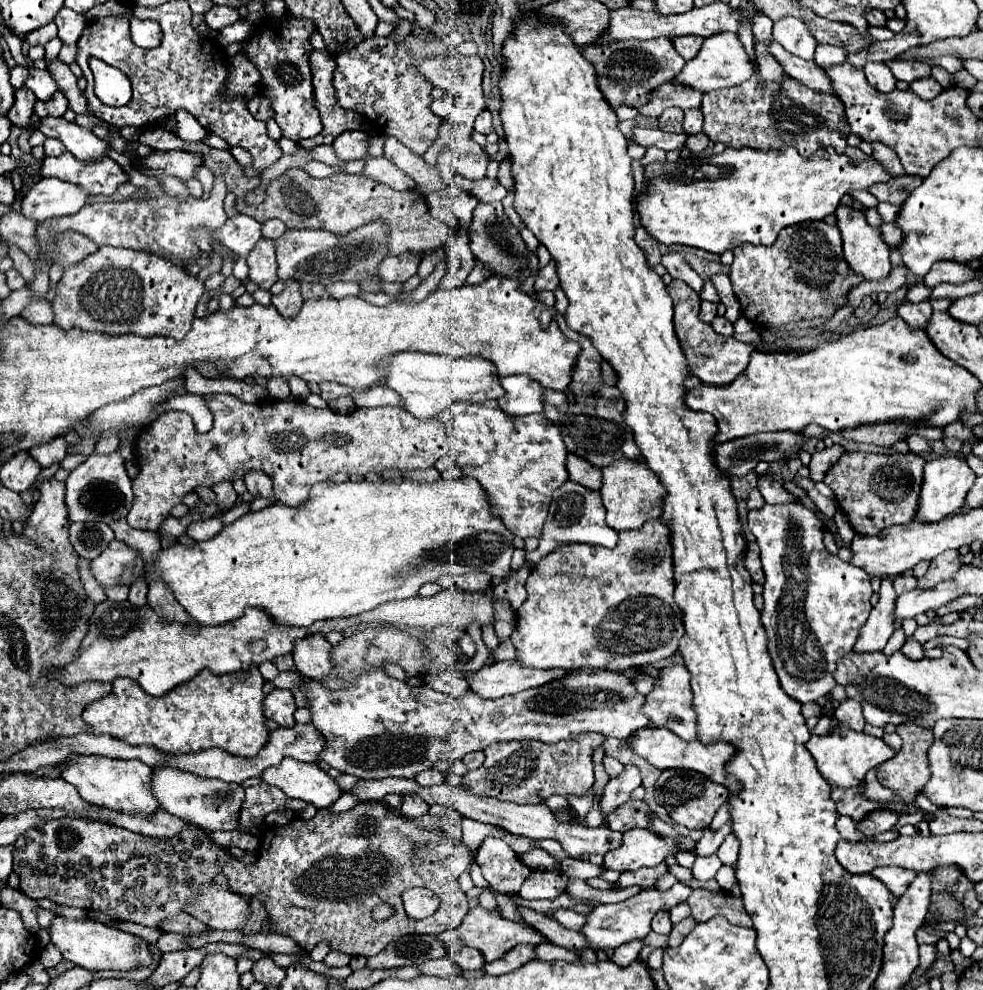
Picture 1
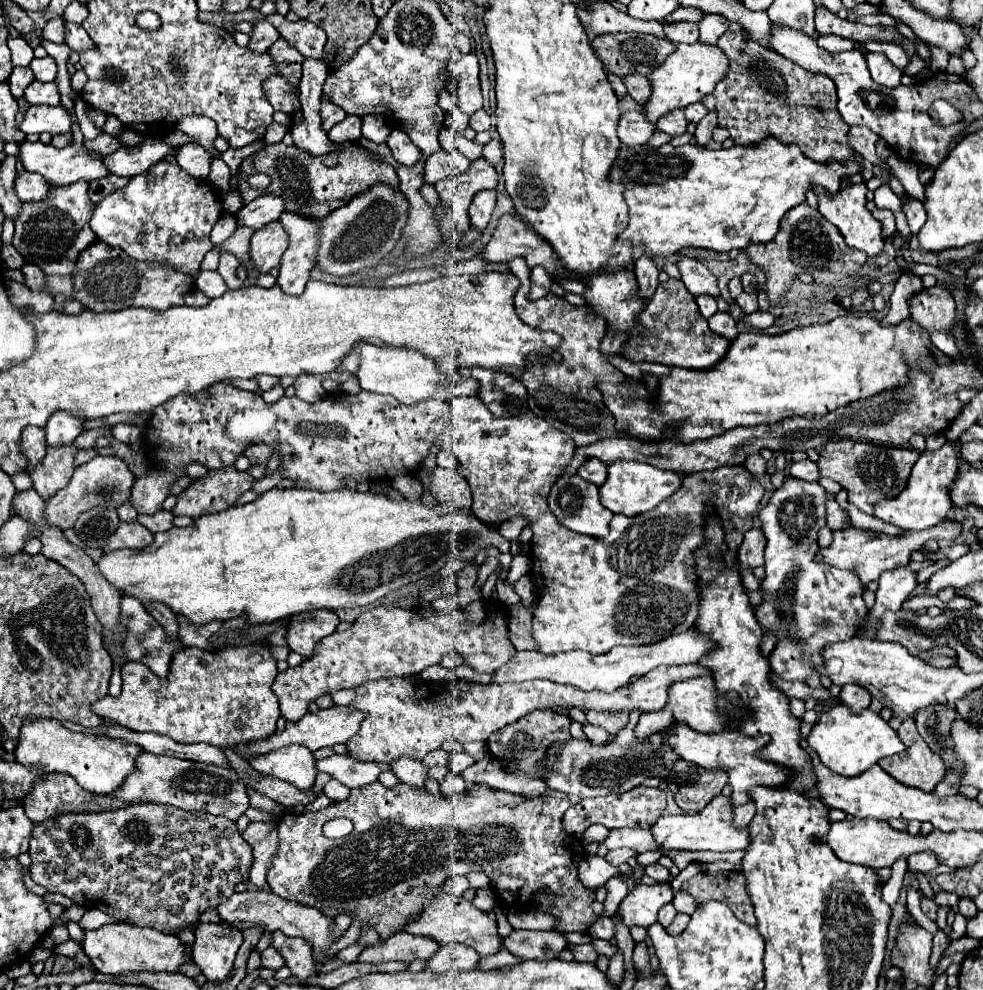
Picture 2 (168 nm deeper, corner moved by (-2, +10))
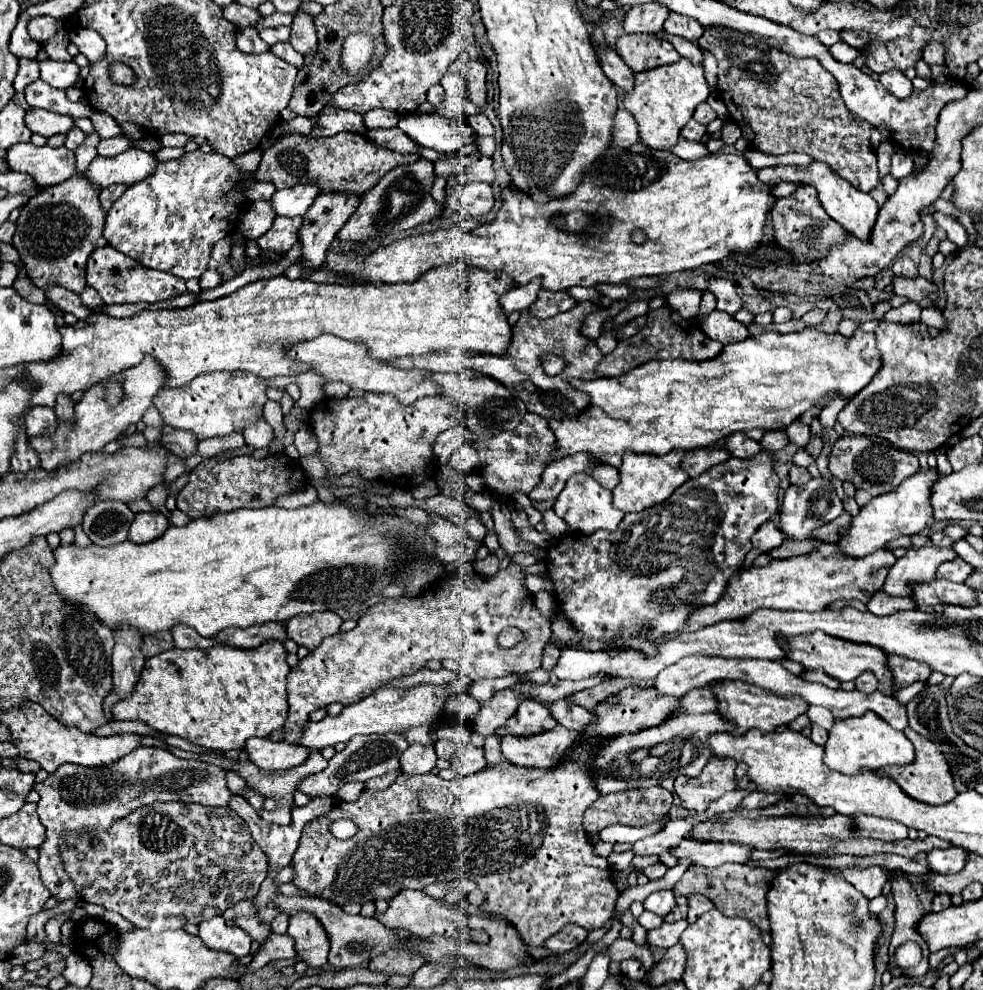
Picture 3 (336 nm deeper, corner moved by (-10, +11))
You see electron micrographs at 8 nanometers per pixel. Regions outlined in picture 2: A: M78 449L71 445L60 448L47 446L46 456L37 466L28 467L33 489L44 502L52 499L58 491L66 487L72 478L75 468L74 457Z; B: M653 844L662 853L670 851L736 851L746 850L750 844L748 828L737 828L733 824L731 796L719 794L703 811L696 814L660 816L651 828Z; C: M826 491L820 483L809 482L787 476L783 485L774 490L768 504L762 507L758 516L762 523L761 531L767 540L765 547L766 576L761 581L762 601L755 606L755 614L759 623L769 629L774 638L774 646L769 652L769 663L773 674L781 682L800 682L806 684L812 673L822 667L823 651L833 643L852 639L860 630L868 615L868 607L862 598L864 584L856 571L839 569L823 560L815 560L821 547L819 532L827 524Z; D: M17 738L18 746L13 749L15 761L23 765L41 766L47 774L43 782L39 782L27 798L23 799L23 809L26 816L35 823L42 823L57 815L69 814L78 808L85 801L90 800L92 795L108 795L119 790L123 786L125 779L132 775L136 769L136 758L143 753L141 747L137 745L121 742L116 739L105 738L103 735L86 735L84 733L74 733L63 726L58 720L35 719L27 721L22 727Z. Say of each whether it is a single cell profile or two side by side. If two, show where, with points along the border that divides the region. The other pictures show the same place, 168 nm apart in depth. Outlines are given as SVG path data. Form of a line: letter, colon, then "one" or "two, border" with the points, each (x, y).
A: one
B: one
C: one
D: two, border (46, 773), (67, 773), (85, 790), (93, 794)

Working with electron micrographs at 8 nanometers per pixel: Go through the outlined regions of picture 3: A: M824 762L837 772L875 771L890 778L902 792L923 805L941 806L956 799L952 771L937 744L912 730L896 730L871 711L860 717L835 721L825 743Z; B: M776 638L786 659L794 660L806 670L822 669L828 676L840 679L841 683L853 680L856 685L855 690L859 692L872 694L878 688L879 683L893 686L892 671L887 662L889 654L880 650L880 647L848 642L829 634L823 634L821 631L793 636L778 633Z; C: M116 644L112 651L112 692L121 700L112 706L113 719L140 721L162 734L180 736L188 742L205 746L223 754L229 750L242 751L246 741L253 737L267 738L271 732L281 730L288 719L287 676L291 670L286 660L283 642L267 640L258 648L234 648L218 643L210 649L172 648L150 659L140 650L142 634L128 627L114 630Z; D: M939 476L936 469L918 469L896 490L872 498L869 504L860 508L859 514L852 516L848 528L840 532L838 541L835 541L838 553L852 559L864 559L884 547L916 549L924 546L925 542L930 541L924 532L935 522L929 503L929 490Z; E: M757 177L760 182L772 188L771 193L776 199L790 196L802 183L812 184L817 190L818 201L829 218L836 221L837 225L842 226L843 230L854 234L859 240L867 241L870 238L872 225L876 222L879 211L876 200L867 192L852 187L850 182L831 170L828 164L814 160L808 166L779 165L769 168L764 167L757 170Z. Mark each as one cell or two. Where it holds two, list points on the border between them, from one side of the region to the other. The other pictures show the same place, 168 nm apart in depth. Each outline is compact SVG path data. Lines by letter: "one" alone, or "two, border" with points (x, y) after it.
A: two, border (903, 731), (914, 748), (913, 760), (905, 765), (887, 765), (875, 771)
B: two, border (853, 680), (860, 673), (869, 670), (879, 682)
C: two, border (146, 659), (135, 688), (129, 695), (121, 699)
D: two, border (923, 533), (896, 537), (887, 546)
E: two, border (801, 183), (799, 181), (782, 181), (771, 187)

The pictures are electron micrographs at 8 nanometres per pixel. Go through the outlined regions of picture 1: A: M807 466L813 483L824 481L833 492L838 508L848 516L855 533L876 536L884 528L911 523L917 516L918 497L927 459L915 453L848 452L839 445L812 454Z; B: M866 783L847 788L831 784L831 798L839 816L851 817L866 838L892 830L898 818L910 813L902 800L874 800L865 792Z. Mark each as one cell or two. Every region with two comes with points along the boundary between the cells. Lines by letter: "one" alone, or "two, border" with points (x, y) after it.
A: two, border (845, 451), (829, 467), (824, 474), (823, 480)
B: two, border (900, 815), (897, 812), (879, 808), (868, 812), (857, 823)

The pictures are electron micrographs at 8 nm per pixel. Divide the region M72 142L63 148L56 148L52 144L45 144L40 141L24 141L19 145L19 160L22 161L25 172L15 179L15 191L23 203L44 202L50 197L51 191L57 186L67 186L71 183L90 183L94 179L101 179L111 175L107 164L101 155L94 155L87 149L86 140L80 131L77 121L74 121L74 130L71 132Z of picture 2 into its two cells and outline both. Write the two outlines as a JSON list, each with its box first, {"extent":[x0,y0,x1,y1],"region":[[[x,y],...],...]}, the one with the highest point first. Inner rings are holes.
[{"extent":[19,121,111,186],"region":[[[74,121],[74,130],[71,132],[72,142],[63,148],[56,148],[52,144],[45,144],[40,141],[24,141],[19,145],[19,160],[22,161],[25,171],[37,173],[44,176],[44,179],[57,186],[67,186],[71,183],[86,182],[90,183],[94,179],[101,179],[111,175],[107,164],[101,155],[94,155],[87,149],[86,140],[80,131],[77,121]]]},{"extent":[14,171,57,203],"region":[[[25,171],[17,176],[14,182],[16,195],[23,203],[44,202],[50,197],[51,191],[55,190],[57,185],[44,179],[44,176]]]}]

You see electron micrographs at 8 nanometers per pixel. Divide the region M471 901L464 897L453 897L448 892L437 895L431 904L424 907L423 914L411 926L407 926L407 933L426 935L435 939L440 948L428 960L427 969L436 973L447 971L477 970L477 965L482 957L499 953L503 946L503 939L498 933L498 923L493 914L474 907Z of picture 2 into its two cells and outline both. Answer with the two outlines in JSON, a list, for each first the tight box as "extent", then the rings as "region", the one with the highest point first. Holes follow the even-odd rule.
[{"extent":[407,892,503,957],"region":[[[448,892],[437,895],[431,904],[424,907],[423,914],[411,926],[407,926],[407,933],[415,935],[426,935],[435,939],[437,944],[445,945],[452,943],[464,943],[472,947],[480,957],[487,957],[499,953],[503,946],[503,939],[498,933],[498,923],[493,914],[474,907],[471,901],[464,897],[453,897]]]},{"extent":[427,943,480,973],"region":[[[464,943],[445,944],[428,960],[427,969],[436,973],[477,970],[480,959],[480,955]]]}]

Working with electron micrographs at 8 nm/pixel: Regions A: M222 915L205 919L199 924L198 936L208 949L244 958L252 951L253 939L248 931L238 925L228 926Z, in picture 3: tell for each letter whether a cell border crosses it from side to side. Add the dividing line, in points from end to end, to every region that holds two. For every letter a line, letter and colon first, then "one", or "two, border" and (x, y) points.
A: one

